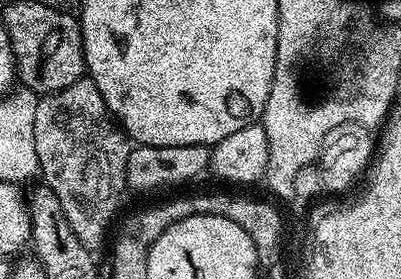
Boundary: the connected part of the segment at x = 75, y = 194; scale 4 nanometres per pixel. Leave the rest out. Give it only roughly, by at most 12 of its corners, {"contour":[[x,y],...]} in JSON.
{"contour":[[92,79],[45,94],[34,151],[91,249],[132,143]]}

